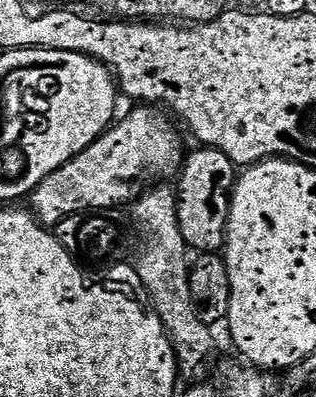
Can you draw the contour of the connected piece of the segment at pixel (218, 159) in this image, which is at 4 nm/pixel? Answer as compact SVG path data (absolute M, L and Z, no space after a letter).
M196 148L185 157L179 171L180 183L175 183L176 215L184 243L189 251L214 254L223 251L228 236L228 213L232 207L232 192L236 189L238 168L220 150Z

